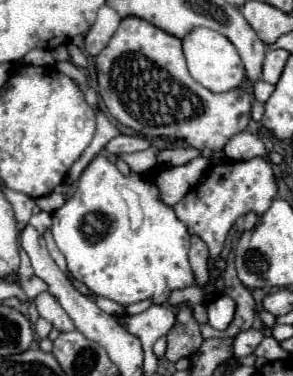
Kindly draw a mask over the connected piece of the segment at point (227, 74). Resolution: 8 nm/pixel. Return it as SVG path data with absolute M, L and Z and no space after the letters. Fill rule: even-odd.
M196 27L182 39L182 49L184 49L184 57L188 63L190 75L198 83L202 83L206 89L210 89L214 93L224 93L224 91L230 91L242 83L244 65L238 57L236 47L222 33L208 29L208 27Z

